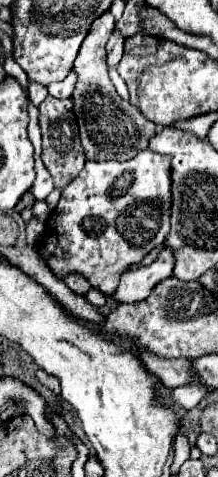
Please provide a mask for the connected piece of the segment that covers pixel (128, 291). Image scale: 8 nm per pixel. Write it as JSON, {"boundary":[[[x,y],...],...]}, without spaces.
{"boundary":[[[162,249],[160,257],[146,267],[140,267],[138,271],[126,271],[120,279],[118,289],[114,291],[112,299],[118,303],[138,303],[148,299],[152,289],[168,279],[174,269],[174,255],[168,249]]]}

